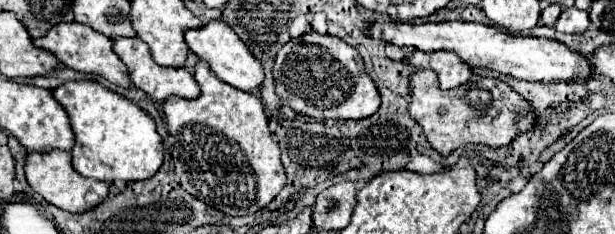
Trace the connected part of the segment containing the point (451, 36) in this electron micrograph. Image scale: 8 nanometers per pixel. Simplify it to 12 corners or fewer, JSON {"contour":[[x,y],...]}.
{"contour":[[476,22],[368,24],[374,40],[454,52],[528,82],[584,80],[562,42]]}

